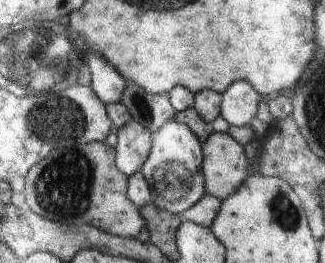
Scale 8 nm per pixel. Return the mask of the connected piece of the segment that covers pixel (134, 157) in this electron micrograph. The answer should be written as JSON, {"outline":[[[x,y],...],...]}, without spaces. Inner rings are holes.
{"outline":[[[131,120],[115,130],[119,149],[119,169],[127,177],[142,169],[152,146],[152,133],[142,123]]]}

